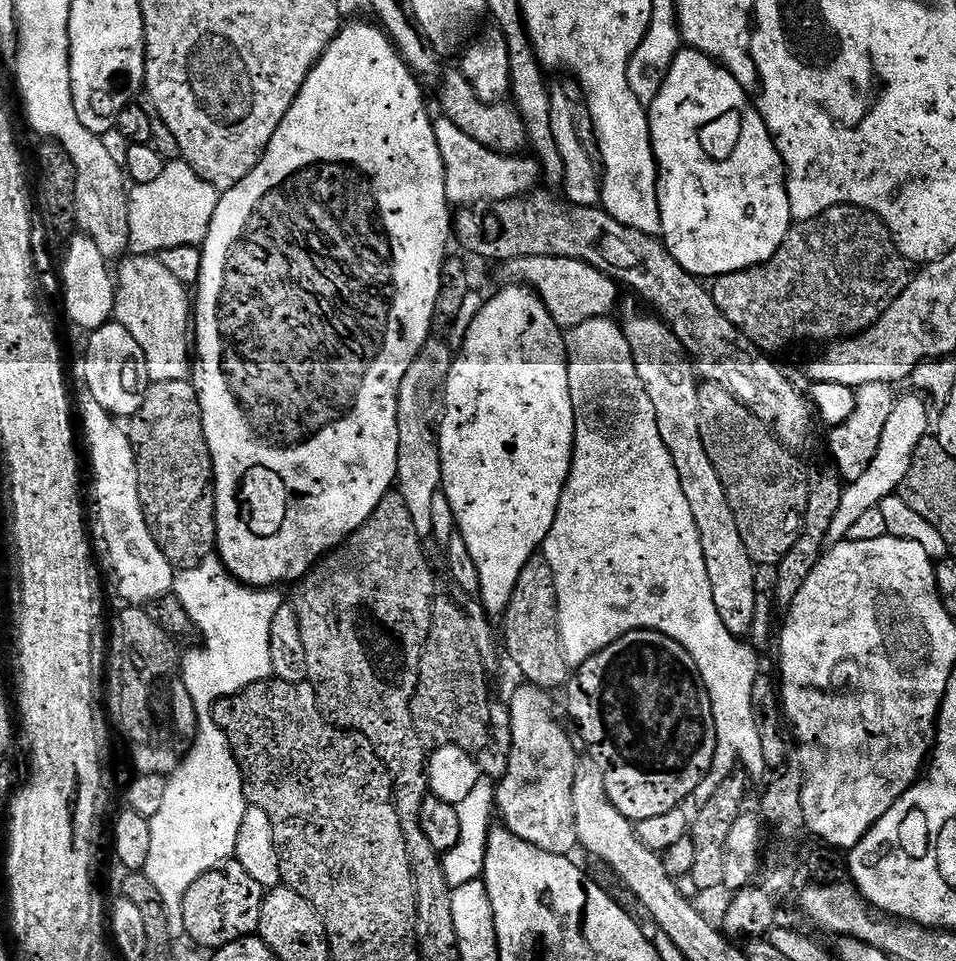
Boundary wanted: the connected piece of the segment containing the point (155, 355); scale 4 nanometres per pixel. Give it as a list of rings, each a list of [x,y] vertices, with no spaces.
[[[132,254],[119,261],[120,273],[114,276],[114,320],[130,330],[134,342],[142,346],[149,381],[187,380],[190,376],[190,292],[160,260],[163,259],[155,255]]]

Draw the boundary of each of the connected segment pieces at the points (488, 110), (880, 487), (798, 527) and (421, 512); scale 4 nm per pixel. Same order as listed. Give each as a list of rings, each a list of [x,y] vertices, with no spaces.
[[[459,70],[443,73],[438,92],[440,92],[440,108],[444,111],[441,112],[443,119],[454,122],[454,126],[470,134],[479,144],[485,144],[487,148],[495,148],[496,151],[505,154],[520,154],[525,151],[528,135],[515,103],[485,104],[478,98],[478,94],[474,94],[474,88],[470,86],[470,82],[466,82],[466,78]]]
[[[923,395],[904,396],[893,403],[890,410],[890,419],[882,430],[882,442],[878,442],[878,454],[874,454],[874,462],[866,469],[862,478],[851,481],[845,487],[842,494],[842,502],[838,505],[838,514],[834,514],[834,522],[830,522],[830,534],[828,544],[839,544],[848,539],[850,526],[854,526],[866,510],[874,510],[880,507],[880,503],[890,495],[893,495],[903,485],[906,474],[912,469],[912,460],[916,457],[916,447],[922,438],[929,435],[928,408],[930,404]]]
[[[700,384],[698,390],[698,430],[702,430],[702,446],[722,478],[722,486],[728,495],[730,510],[734,510],[734,522],[738,522],[738,534],[746,542],[746,550],[757,566],[775,566],[794,546],[798,534],[804,531],[804,515],[808,501],[808,476],[800,469],[797,453],[791,452],[786,445],[777,440],[776,435],[751,412],[746,405],[738,402],[722,386]]]
[[[430,338],[418,350],[414,362],[410,362],[410,370],[406,370],[406,378],[402,378],[402,386],[398,394],[398,470],[396,484],[402,498],[406,498],[406,506],[410,509],[410,518],[414,518],[414,530],[418,530],[421,538],[432,536],[434,522],[434,494],[441,491],[440,482],[440,421],[444,415],[444,391],[450,374],[450,366],[454,352],[440,338]]]

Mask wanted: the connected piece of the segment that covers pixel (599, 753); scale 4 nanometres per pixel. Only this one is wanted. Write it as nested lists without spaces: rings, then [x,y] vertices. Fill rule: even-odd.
[[[631,632],[622,638],[615,640],[610,646],[606,646],[597,656],[591,656],[580,668],[571,673],[566,685],[568,692],[568,716],[576,723],[580,731],[580,740],[588,747],[588,752],[601,764],[606,786],[606,794],[614,806],[630,821],[639,822],[646,818],[658,818],[658,814],[670,814],[670,810],[681,807],[684,799],[695,797],[698,786],[704,781],[705,776],[712,770],[714,754],[716,753],[716,727],[712,717],[712,707],[708,691],[698,674],[698,666],[694,666],[694,658],[678,642],[674,642],[666,634],[661,632]]]

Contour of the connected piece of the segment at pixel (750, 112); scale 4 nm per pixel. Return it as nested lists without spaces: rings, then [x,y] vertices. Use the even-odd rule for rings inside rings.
[[[685,47],[674,58],[674,62],[670,66],[670,74],[666,74],[662,90],[658,90],[658,98],[654,98],[651,108],[648,109],[648,125],[652,135],[652,153],[656,156],[656,171],[658,173],[656,185],[658,186],[658,202],[662,214],[660,236],[664,245],[668,247],[669,254],[674,258],[674,262],[678,262],[678,266],[682,266],[682,270],[686,270],[697,278],[705,278],[704,276],[715,278],[722,274],[753,268],[756,264],[769,260],[780,249],[786,234],[794,223],[788,197],[786,169],[766,122],[752,105],[743,86],[730,75],[727,68],[723,64],[717,64],[706,53],[698,52],[695,48]]]

